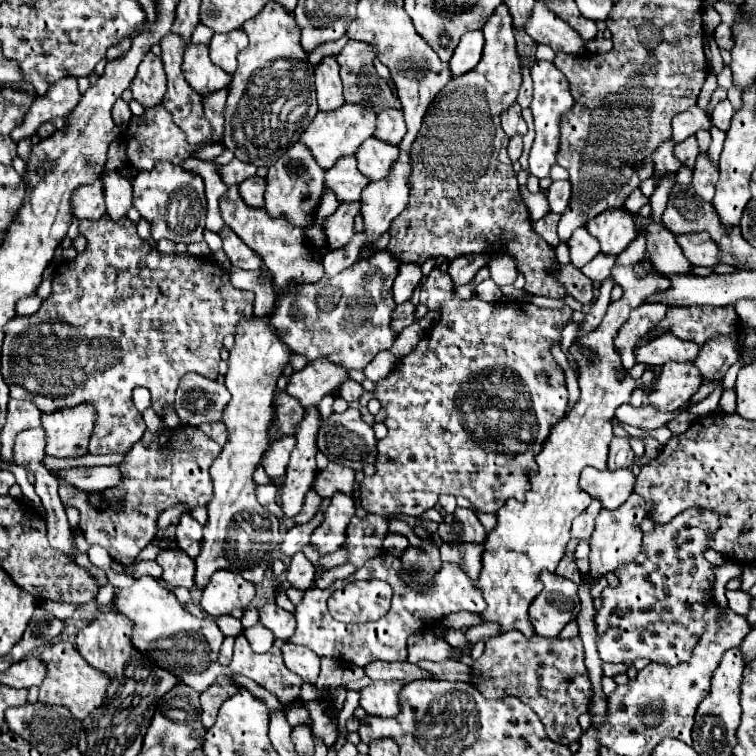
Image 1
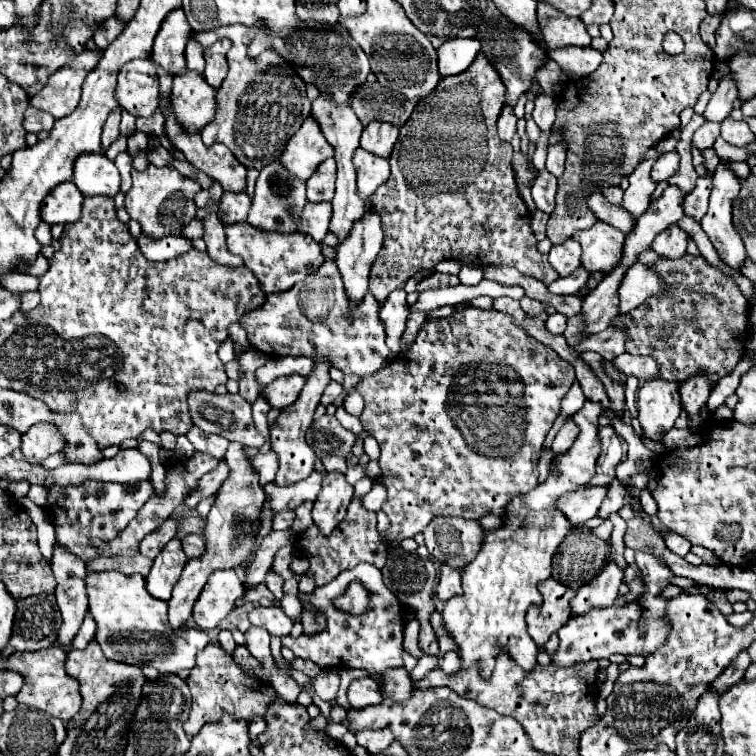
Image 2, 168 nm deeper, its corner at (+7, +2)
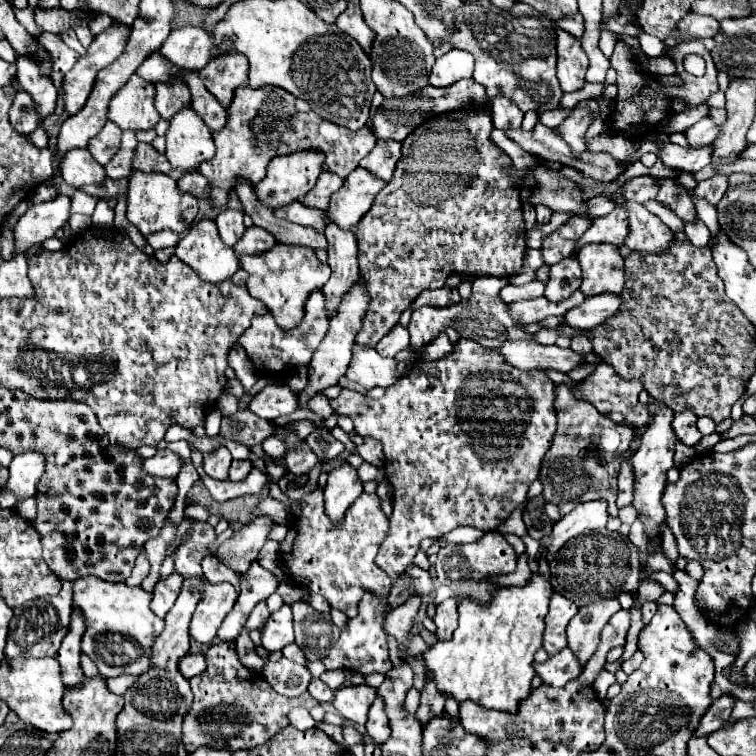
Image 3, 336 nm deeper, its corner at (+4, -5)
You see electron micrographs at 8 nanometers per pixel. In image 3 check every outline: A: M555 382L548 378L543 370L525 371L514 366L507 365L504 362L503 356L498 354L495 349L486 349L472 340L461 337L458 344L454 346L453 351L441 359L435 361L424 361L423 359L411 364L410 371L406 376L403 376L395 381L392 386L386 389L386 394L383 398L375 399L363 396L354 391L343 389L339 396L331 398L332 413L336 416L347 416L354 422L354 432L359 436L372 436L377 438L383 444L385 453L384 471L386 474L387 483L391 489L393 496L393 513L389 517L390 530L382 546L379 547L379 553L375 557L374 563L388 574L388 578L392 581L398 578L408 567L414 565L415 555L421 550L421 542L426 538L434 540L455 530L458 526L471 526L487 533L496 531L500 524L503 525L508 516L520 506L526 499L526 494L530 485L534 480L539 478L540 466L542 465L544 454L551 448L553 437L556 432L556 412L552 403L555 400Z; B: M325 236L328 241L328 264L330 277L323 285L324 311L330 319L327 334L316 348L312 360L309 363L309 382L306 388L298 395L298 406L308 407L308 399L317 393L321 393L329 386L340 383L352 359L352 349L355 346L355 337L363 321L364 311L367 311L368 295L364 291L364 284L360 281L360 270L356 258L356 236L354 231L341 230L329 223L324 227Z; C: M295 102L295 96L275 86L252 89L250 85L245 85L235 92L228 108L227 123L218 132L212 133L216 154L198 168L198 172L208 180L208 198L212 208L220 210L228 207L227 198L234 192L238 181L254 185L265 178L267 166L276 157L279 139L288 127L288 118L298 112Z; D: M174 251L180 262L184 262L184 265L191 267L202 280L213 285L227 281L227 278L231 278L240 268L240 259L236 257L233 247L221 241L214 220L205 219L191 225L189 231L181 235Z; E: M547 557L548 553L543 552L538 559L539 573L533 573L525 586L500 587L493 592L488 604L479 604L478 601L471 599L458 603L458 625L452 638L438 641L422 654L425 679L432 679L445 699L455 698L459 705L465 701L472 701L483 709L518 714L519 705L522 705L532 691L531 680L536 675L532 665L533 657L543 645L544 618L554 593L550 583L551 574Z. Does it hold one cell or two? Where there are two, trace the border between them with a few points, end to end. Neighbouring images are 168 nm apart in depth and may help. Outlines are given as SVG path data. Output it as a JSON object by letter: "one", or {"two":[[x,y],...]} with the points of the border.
{"A":"one","B":{"two":[[359,281],[342,298],[337,312],[330,319]]},"C":"one","D":"one","E":"one"}

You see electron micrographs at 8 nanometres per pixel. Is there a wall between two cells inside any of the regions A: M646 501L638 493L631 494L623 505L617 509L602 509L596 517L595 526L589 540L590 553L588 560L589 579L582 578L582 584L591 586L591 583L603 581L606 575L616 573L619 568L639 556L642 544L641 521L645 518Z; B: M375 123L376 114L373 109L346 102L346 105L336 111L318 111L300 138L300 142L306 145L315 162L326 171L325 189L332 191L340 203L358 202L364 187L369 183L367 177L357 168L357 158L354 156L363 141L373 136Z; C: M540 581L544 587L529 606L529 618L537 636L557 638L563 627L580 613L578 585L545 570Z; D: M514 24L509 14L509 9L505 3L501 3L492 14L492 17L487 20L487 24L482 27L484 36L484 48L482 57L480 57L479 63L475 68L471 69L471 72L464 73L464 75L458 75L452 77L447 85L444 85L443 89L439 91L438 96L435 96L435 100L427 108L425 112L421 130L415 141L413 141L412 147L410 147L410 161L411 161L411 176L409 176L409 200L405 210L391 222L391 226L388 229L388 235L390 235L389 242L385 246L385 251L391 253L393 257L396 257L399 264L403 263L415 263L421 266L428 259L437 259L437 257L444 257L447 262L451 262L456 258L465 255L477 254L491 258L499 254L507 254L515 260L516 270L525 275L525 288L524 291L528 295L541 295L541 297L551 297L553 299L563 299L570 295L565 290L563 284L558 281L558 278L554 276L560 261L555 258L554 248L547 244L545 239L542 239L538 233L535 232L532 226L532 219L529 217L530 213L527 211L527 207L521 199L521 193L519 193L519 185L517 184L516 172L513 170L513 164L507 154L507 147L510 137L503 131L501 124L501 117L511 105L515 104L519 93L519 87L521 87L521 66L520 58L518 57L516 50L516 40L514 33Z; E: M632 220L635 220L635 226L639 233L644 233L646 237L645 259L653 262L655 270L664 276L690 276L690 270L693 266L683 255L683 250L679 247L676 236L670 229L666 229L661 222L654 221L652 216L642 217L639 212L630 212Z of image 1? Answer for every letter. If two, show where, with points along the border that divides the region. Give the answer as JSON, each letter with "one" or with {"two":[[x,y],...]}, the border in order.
{"A":"one","B":{"two":[[353,156],[351,154],[341,156],[327,171]]},"C":"one","D":"one","E":"one"}

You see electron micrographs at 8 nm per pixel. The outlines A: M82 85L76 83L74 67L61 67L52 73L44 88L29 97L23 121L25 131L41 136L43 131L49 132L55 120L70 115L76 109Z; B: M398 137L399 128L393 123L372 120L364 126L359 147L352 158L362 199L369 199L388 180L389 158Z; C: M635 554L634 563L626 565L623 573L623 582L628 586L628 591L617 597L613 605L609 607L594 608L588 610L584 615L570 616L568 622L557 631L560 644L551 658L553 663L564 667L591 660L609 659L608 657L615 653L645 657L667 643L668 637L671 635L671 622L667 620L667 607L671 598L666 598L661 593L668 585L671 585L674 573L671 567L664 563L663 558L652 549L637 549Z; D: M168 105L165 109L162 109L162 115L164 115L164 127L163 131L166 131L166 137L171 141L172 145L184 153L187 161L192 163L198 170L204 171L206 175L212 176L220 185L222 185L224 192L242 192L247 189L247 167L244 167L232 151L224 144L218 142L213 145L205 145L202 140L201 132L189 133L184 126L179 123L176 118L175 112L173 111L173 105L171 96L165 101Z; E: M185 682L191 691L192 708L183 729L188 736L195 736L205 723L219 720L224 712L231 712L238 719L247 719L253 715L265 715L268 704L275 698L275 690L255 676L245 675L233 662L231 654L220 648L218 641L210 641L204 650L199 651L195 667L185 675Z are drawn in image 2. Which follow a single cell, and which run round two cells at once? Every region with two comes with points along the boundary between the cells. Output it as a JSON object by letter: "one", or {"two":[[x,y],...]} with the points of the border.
{"A":{"two":[[29,106],[47,111],[54,120]]},"B":{"two":[[359,147],[361,146],[369,152],[388,158]]},"C":"one","D":"one","E":"one"}

